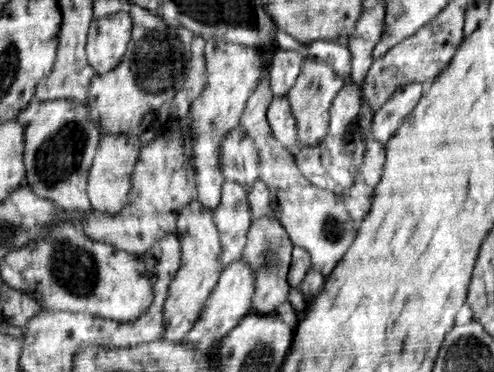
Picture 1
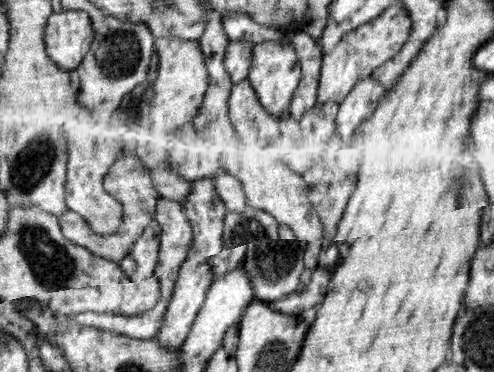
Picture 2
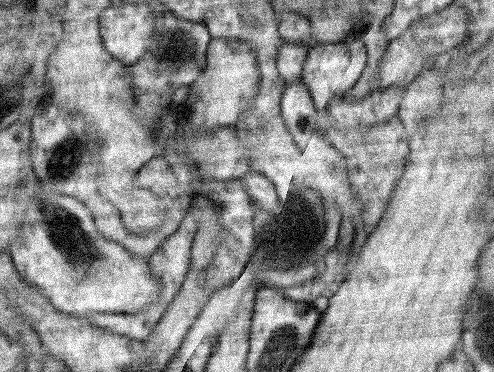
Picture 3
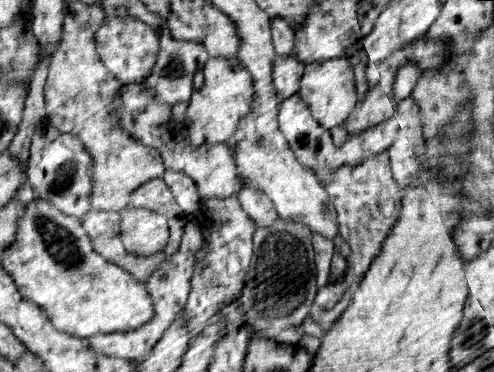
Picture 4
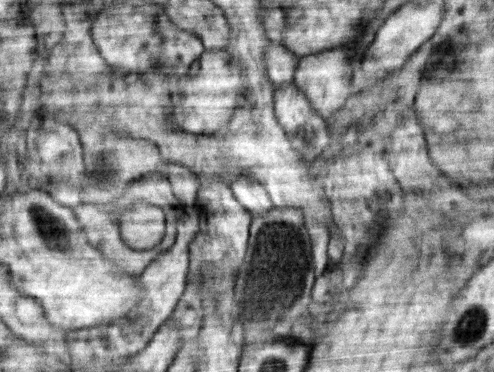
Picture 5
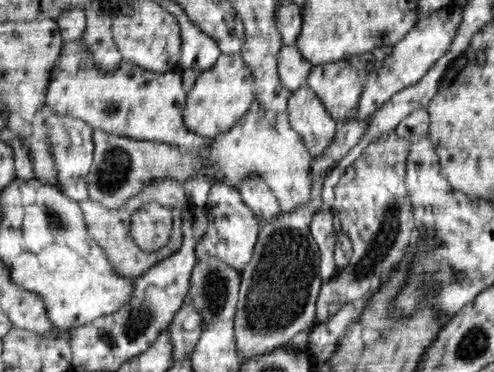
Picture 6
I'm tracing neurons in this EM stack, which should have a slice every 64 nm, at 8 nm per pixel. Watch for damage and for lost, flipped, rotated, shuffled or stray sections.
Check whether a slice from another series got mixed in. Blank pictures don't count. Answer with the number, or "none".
none

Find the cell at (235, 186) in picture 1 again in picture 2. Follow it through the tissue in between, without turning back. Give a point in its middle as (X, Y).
(204, 211)

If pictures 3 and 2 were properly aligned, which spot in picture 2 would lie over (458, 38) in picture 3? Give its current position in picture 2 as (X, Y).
(392, 49)

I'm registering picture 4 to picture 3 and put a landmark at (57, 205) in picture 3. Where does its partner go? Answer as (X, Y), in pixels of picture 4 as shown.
(57, 225)

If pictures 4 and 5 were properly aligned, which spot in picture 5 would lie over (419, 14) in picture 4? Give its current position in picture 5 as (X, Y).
(423, 22)

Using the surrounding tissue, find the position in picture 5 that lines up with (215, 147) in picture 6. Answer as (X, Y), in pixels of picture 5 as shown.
(203, 143)

